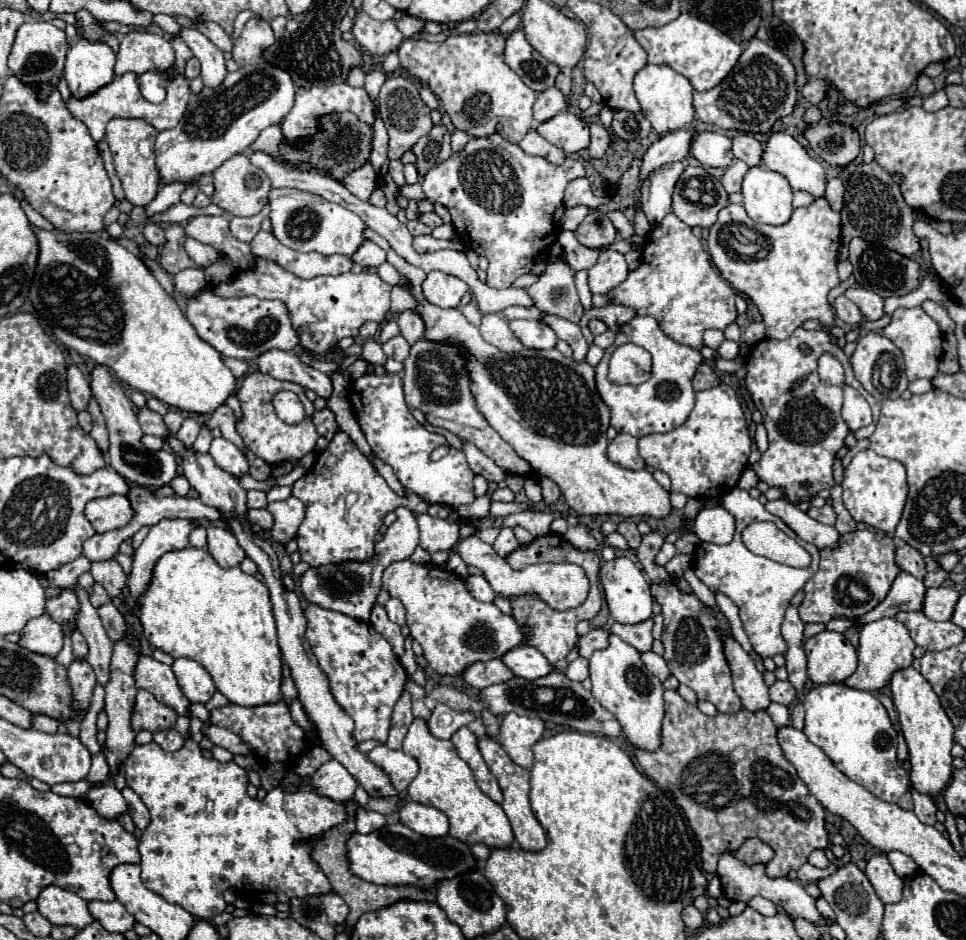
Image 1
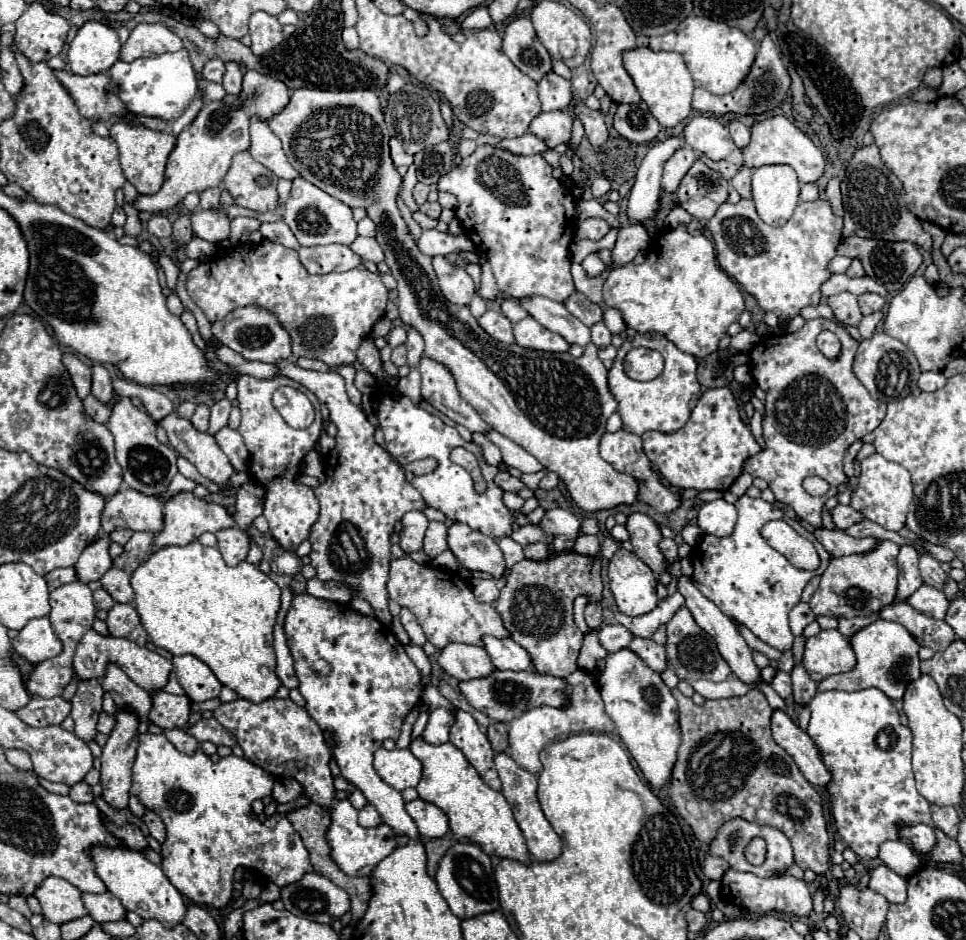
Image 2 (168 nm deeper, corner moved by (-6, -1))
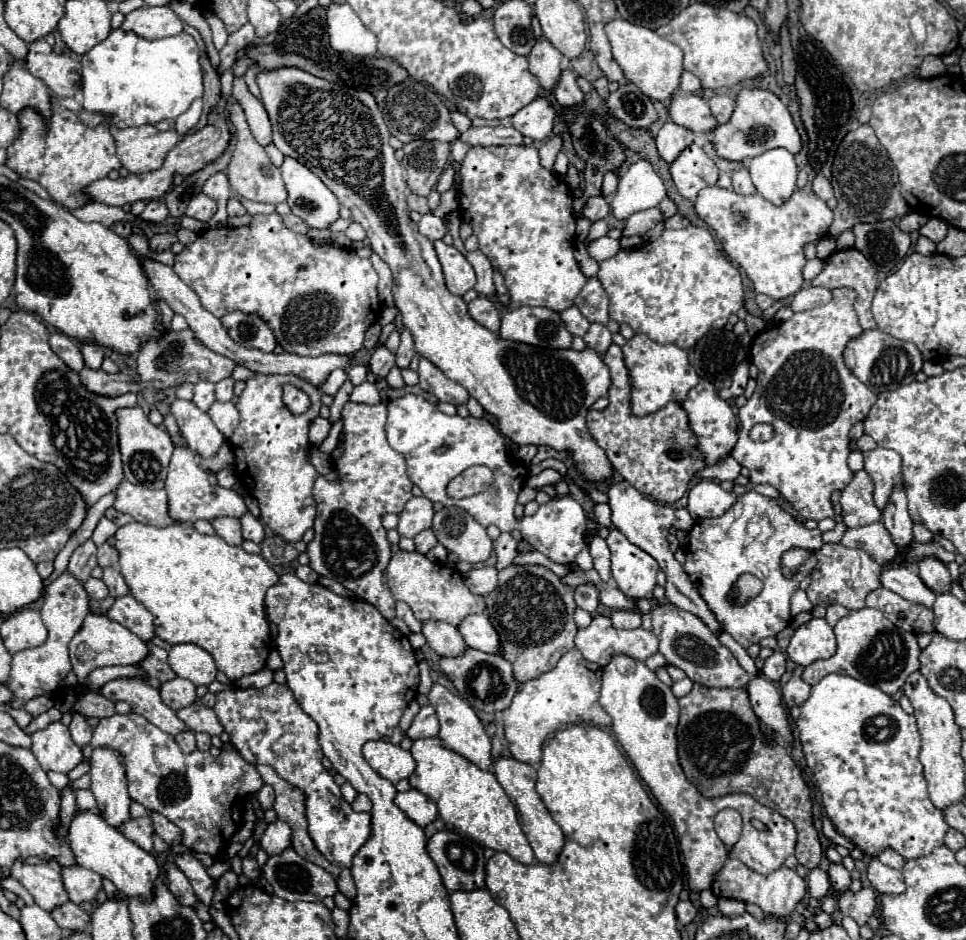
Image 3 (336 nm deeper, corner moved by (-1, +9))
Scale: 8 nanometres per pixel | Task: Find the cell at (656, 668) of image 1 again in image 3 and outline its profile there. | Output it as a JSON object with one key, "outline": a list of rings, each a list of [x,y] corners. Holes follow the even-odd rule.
{"outline":[[[604,614],[592,618],[590,626],[586,628],[580,628],[576,632],[576,638],[574,638],[574,644],[578,646],[578,650],[582,652],[582,656],[588,660],[588,662],[594,662],[598,666],[606,666],[610,662],[612,656],[616,654],[626,654],[630,658],[636,658],[636,660],[646,660],[648,656],[656,654],[658,652],[658,638],[654,632],[648,632],[644,628],[636,628],[636,630],[618,630],[612,626],[612,620]]]}

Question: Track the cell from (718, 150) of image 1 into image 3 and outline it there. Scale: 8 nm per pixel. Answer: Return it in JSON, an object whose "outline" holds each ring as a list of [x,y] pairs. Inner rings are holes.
{"outline":[[[676,90],[670,98],[668,114],[676,124],[694,132],[710,132],[710,128],[716,128],[718,124],[708,108],[708,102],[700,94],[682,94]]]}

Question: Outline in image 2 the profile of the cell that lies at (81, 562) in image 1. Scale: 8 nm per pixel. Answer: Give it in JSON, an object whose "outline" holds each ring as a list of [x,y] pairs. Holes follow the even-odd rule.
{"outline":[[[71,566],[71,568],[57,568],[57,570],[51,570],[49,574],[45,574],[45,582],[49,586],[49,590],[55,590],[63,584],[71,584],[71,582],[77,582],[77,570]]]}

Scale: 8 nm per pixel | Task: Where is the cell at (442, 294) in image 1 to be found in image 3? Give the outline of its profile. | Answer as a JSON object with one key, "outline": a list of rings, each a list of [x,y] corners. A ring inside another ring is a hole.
{"outline":[[[436,240],[434,248],[438,252],[438,260],[442,264],[448,290],[456,296],[464,296],[476,284],[474,268],[466,260],[466,256],[460,254],[454,246],[446,246],[442,240]]]}

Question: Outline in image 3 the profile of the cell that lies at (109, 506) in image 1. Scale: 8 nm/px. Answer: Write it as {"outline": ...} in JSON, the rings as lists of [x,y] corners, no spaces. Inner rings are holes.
{"outline":[[[124,480],[116,490],[114,508],[130,514],[140,524],[160,528],[176,524],[176,520],[172,520],[168,514],[166,490],[150,490]]]}

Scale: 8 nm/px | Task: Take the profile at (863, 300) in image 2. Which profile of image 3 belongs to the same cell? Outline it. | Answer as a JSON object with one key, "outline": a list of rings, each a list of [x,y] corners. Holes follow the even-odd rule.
{"outline":[[[856,248],[832,252],[824,262],[822,272],[812,280],[812,286],[854,288],[858,294],[856,314],[860,318],[862,328],[864,330],[876,328],[876,322],[870,312],[870,304],[872,304],[874,292],[878,288],[878,276],[876,276],[874,266],[868,262],[868,258],[862,252],[858,252]]]}

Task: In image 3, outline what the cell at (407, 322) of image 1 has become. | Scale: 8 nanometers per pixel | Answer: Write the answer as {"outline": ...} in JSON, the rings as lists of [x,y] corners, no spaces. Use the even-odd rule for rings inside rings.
{"outline":[[[404,330],[404,332],[402,332],[400,348],[398,348],[398,352],[396,352],[396,366],[398,366],[398,368],[408,368],[414,354],[416,354],[416,352],[414,352],[414,340],[412,340],[410,332]]]}

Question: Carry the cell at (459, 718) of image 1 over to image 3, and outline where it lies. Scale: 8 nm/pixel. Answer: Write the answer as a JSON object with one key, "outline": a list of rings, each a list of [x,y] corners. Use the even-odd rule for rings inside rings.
{"outline":[[[430,704],[420,708],[420,712],[416,714],[412,726],[406,730],[406,736],[410,740],[438,736],[438,718],[436,718],[436,712],[434,712],[434,708]]]}

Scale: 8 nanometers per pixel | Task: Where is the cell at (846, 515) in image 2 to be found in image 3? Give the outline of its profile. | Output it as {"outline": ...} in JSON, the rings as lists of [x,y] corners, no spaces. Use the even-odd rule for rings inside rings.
{"outline":[[[866,470],[856,472],[852,482],[840,494],[842,518],[848,528],[880,522],[880,508],[874,504],[874,482]]]}

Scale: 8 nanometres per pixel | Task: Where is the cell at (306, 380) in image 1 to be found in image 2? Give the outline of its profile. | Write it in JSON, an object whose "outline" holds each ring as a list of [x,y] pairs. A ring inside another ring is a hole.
{"outline":[[[291,360],[275,362],[281,376],[287,376],[307,390],[311,390],[319,402],[327,404],[329,418],[337,426],[335,448],[323,458],[325,482],[313,488],[321,504],[317,522],[311,526],[311,566],[317,570],[319,580],[347,582],[357,588],[357,596],[365,598],[377,618],[391,624],[391,614],[387,610],[387,574],[391,560],[389,536],[393,526],[409,510],[425,510],[423,496],[405,480],[405,468],[391,462],[389,454],[375,444],[373,424],[367,420],[363,410],[345,394],[345,382],[333,370],[313,372],[303,370]]]}

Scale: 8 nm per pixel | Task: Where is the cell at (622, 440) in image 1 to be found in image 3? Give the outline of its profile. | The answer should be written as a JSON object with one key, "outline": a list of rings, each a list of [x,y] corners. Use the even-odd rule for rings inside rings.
{"outline":[[[612,344],[602,360],[610,370],[612,386],[608,390],[608,406],[604,410],[590,410],[586,416],[590,434],[606,452],[614,470],[618,470],[638,492],[660,500],[662,504],[680,500],[694,474],[706,468],[704,456],[698,450],[696,434],[690,430],[686,410],[680,402],[668,402],[664,408],[648,416],[634,416],[630,406],[630,374],[624,364],[622,348]]]}

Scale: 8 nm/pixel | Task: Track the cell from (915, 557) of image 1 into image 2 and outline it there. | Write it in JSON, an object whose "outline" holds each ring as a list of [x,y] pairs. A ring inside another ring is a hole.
{"outline":[[[921,556],[919,558],[919,570],[921,570],[921,578],[925,580],[925,584],[943,590],[945,582],[947,582],[947,574],[941,570],[939,562],[931,556]]]}

